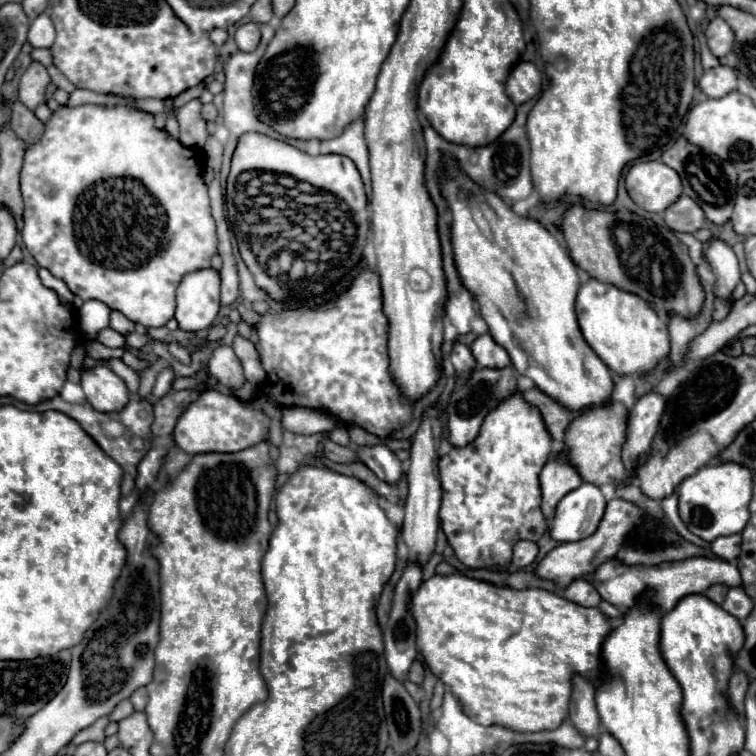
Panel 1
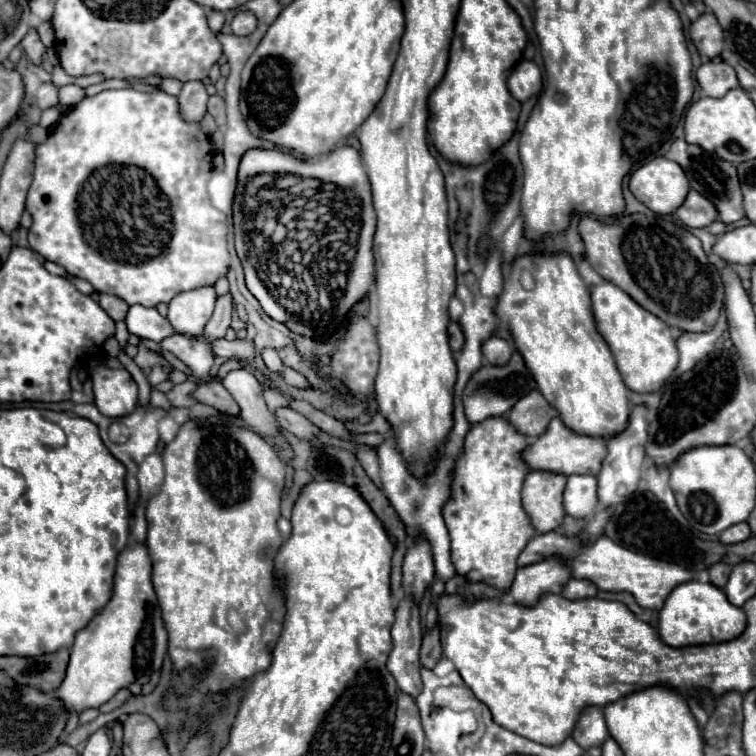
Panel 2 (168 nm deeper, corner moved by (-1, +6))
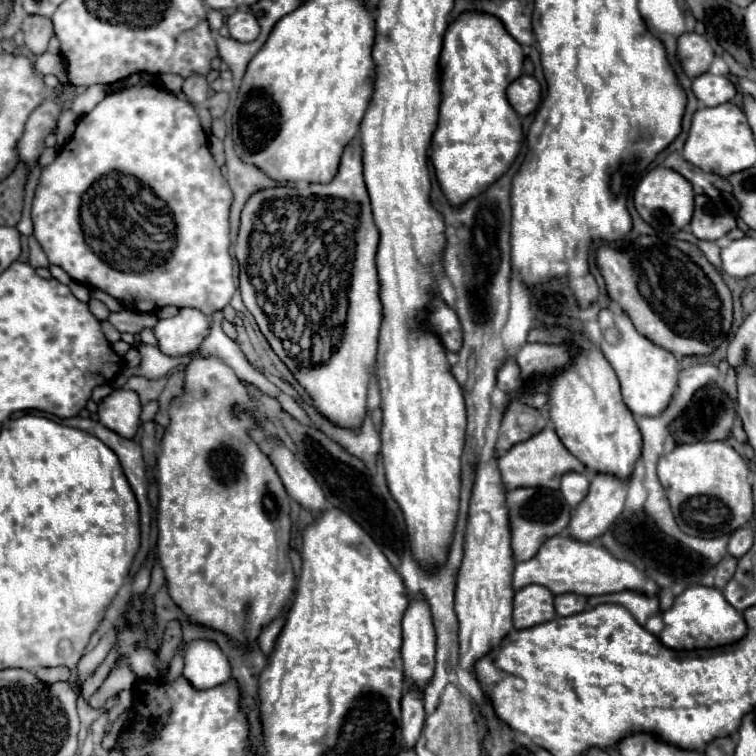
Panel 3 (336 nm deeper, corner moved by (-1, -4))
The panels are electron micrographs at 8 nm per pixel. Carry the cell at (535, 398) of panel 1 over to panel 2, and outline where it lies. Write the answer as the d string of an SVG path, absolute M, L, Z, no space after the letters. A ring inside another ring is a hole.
M535 389L517 401L517 405L509 411L509 419L515 429L529 437L539 437L549 427L549 421L559 417L559 413L545 401L545 397Z

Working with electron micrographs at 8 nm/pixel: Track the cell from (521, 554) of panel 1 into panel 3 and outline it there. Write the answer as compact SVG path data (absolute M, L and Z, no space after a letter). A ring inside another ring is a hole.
M557 535L553 539L547 539L541 545L541 551L525 563L517 563L513 571L513 589L519 591L527 585L543 585L553 591L553 595L561 593L577 593L577 595L605 595L615 593L623 589L641 591L647 595L659 593L657 583L647 577L639 567L635 567L631 561L617 559L611 555L603 545L595 543L581 543L577 539L571 539L569 535Z

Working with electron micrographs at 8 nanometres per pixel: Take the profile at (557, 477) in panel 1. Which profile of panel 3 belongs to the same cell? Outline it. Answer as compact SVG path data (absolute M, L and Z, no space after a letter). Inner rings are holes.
M521 487L507 491L507 509L509 509L509 527L511 527L511 549L513 559L517 563L531 559L539 547L545 543L545 539L551 539L553 535L559 535L567 529L571 507L565 503L563 495L559 491L551 489L537 489L537 487Z

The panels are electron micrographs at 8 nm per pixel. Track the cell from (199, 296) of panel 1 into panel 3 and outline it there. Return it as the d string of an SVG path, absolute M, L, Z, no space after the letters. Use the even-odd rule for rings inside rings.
M185 307L175 317L159 319L153 333L161 353L181 357L199 349L203 339L209 335L209 321L201 311Z

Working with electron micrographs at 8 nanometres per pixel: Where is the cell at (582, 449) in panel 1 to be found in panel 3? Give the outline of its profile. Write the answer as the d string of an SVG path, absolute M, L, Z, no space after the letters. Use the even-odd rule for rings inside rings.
M545 427L525 443L513 445L505 455L497 457L497 467L501 473L503 487L507 491L517 487L547 487L547 489L559 489L559 477L569 471L585 473L585 465L579 463L575 455L571 455L565 445L559 441L557 433L551 427Z

